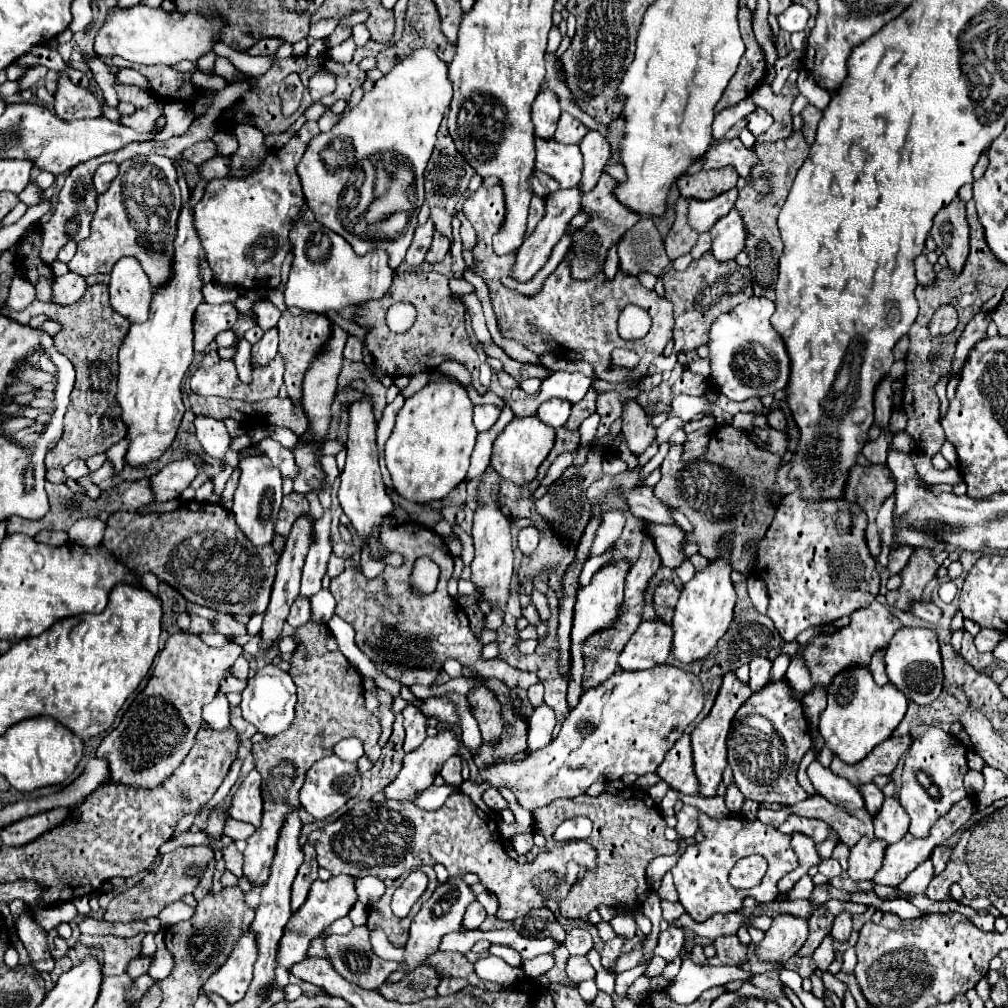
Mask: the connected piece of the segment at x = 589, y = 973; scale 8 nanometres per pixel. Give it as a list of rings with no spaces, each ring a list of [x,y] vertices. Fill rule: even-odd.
[[[569,957],[565,971],[575,983],[581,983],[595,977],[595,971],[587,957]]]

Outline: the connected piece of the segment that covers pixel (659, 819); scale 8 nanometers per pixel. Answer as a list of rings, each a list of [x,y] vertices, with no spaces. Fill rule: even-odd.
[[[627,787],[619,795],[601,793],[597,797],[583,795],[575,799],[557,799],[533,813],[535,831],[543,837],[553,837],[561,821],[577,815],[589,817],[593,821],[593,833],[587,837],[587,843],[593,845],[593,849],[597,851],[597,869],[585,871],[583,879],[579,879],[571,887],[567,897],[559,901],[561,917],[589,923],[589,913],[595,911],[599,905],[639,907],[651,893],[645,879],[649,861],[655,857],[673,855],[679,849],[677,843],[665,839],[663,831],[667,823],[663,821],[663,815],[655,807],[649,793],[637,787]]]

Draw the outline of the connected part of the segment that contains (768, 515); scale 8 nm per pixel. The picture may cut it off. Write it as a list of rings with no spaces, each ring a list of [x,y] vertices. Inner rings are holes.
[[[731,425],[717,427],[715,433],[711,433],[711,445],[701,459],[683,463],[681,453],[681,445],[669,447],[669,453],[661,465],[663,477],[655,485],[657,497],[669,501],[693,523],[695,531],[687,535],[687,541],[697,543],[703,557],[717,559],[717,547],[723,541],[729,541],[731,567],[745,577],[751,577],[755,569],[755,551],[745,549],[745,545],[763,539],[773,521],[775,511],[771,509],[767,495],[775,481],[781,457],[769,453],[763,447],[757,447],[745,431]]]

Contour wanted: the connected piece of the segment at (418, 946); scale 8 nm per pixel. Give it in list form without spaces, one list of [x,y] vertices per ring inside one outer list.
[[[451,877],[449,883],[439,883],[439,887],[435,889],[435,893],[429,897],[429,901],[413,917],[413,923],[411,923],[411,929],[409,929],[409,941],[405,945],[405,957],[401,961],[401,967],[397,971],[393,971],[385,979],[385,983],[399,983],[409,971],[413,971],[417,965],[421,965],[429,955],[433,955],[439,949],[439,943],[441,943],[443,935],[459,931],[465,907],[471,901],[475,901],[475,895],[471,893],[469,885],[463,883],[461,877]]]

